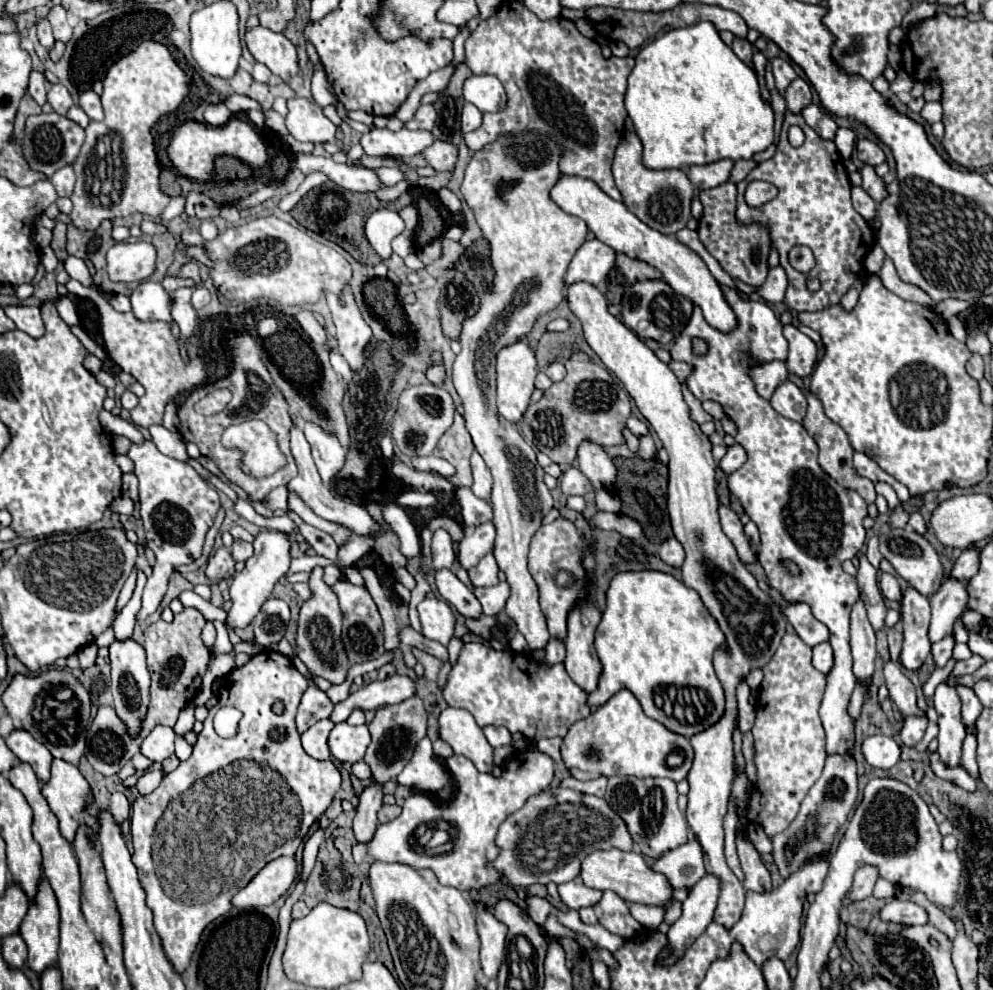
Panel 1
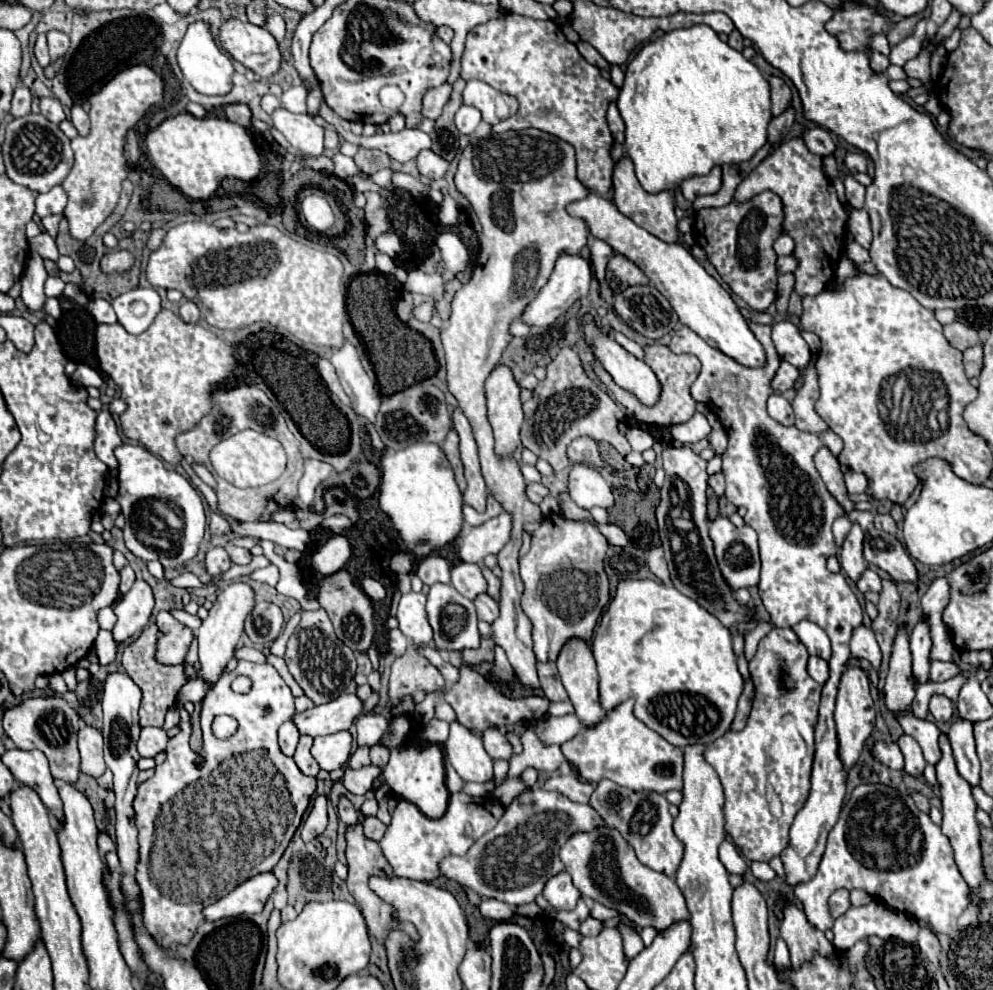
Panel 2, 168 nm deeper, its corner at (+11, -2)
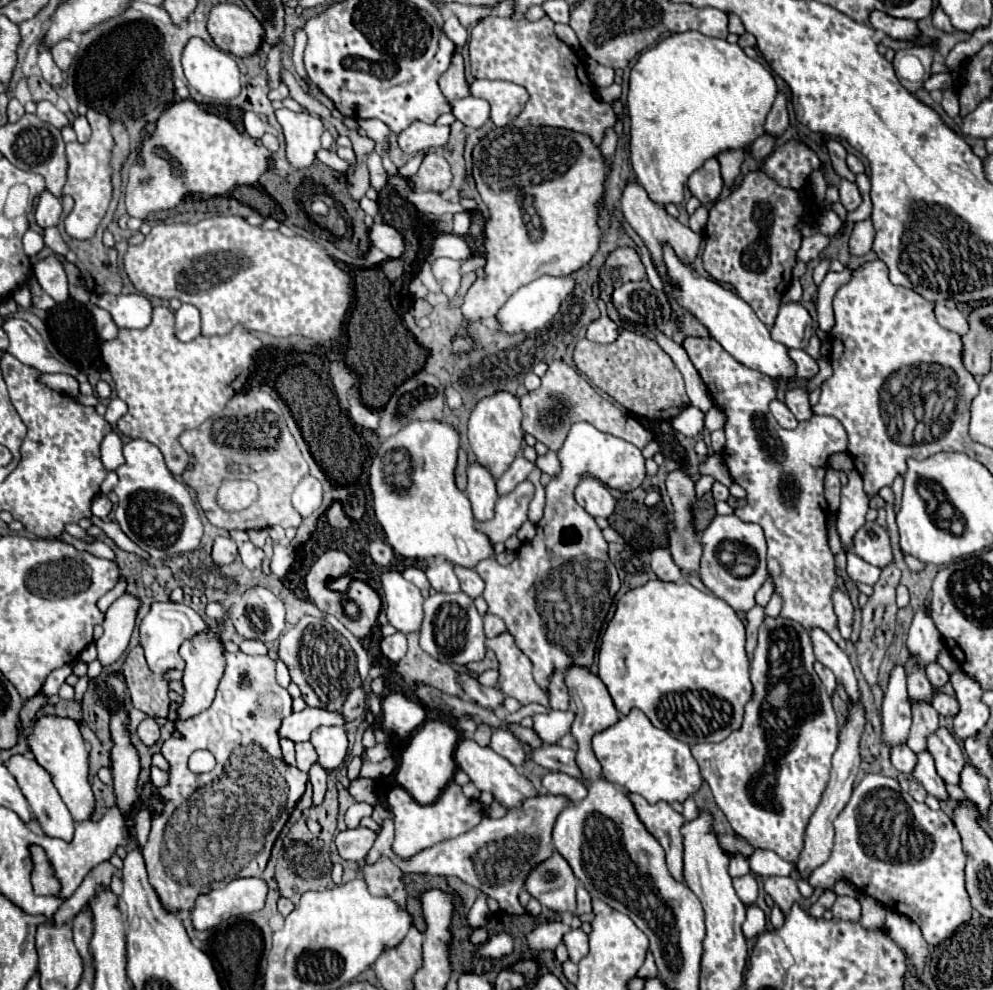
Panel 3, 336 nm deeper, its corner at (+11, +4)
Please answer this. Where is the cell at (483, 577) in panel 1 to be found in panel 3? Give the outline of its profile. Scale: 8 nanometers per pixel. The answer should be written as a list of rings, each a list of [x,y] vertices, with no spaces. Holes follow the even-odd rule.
[[[455,565],[455,575],[461,581],[461,591],[465,591],[471,599],[475,599],[483,593],[485,583],[483,583],[483,579],[479,577],[479,573],[475,569],[465,569],[461,565]]]

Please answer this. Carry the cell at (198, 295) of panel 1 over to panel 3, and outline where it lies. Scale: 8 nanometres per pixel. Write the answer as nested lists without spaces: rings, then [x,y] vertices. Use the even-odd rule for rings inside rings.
[[[181,305],[175,311],[175,335],[181,341],[191,341],[201,333],[201,317],[199,317],[199,309],[195,305]]]

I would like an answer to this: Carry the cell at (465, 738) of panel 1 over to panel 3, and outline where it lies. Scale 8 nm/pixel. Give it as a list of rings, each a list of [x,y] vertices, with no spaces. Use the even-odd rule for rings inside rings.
[[[461,739],[455,749],[455,763],[469,775],[469,779],[475,783],[477,789],[481,791],[491,791],[499,803],[505,807],[519,807],[523,799],[537,795],[535,787],[531,785],[529,779],[517,773],[517,769],[501,755],[497,755],[491,747],[481,747],[473,739]]]

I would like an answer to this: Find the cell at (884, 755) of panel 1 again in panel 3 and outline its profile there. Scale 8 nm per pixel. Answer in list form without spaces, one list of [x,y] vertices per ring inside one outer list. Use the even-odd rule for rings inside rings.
[[[897,745],[897,749],[891,749],[891,763],[901,773],[911,773],[917,763],[917,757],[907,745]]]

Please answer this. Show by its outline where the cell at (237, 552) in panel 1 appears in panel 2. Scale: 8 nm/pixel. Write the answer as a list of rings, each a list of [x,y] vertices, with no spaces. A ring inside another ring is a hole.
[[[227,545],[225,549],[227,549],[233,563],[237,563],[237,565],[249,565],[251,563],[251,553],[247,549],[235,547],[235,545]]]

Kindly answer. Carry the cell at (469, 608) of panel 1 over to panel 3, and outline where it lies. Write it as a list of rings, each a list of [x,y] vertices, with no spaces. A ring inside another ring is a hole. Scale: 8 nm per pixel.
[[[433,593],[425,599],[425,619],[419,631],[421,647],[435,659],[447,665],[467,665],[471,661],[481,661],[485,657],[485,633],[483,617],[477,613],[473,599],[459,593]]]

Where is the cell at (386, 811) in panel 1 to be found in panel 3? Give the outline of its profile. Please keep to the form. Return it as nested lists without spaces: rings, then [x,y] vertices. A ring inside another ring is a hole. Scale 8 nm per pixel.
[[[355,827],[355,829],[345,829],[335,837],[337,851],[343,859],[353,859],[353,861],[363,861],[369,849],[373,847],[373,841],[377,839],[377,833],[367,827]]]

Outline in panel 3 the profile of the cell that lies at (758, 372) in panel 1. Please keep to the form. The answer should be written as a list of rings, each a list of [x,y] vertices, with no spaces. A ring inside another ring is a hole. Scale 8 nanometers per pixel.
[[[791,349],[789,351],[791,361],[797,365],[797,377],[793,377],[791,381],[801,381],[801,379],[811,379],[817,375],[817,363],[801,349]]]

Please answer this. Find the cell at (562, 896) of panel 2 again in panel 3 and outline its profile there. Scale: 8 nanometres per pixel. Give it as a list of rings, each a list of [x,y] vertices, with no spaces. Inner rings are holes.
[[[553,853],[531,871],[525,889],[551,911],[575,911],[577,879],[559,853]]]

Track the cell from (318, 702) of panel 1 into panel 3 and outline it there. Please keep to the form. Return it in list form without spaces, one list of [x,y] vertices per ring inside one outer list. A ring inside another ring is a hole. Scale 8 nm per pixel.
[[[281,739],[281,749],[283,749],[283,761],[293,765],[295,763],[295,743],[289,739]]]

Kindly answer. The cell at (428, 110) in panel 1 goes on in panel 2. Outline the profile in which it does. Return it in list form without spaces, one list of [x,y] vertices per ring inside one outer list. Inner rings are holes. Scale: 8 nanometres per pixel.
[[[443,83],[435,89],[429,89],[423,97],[423,115],[429,119],[437,119],[445,107],[445,103],[451,99],[453,87],[449,83]]]

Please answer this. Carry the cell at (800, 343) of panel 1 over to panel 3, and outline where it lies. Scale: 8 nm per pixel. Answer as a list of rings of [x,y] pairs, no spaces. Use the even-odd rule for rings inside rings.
[[[789,303],[779,309],[779,315],[769,329],[771,337],[787,349],[805,349],[813,335],[811,317],[801,303]]]

